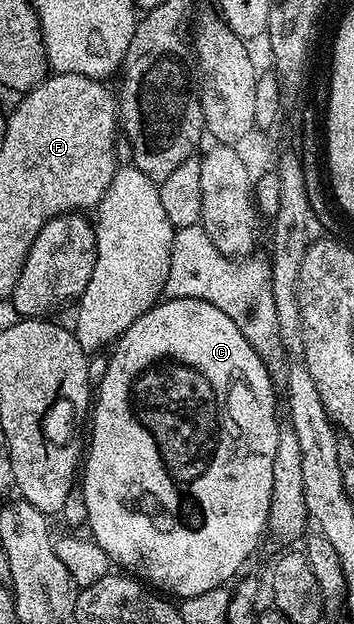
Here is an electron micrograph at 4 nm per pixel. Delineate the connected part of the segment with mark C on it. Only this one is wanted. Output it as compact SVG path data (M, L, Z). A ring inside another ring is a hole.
M168 299L167 301L157 302L142 317L138 317L138 321L134 321L134 325L130 325L130 329L126 329L126 333L120 336L115 347L116 352L113 353L112 360L109 361L108 368L104 371L104 380L100 383L100 400L97 403L95 400L94 403L96 416L92 419L92 444L88 447L88 464L85 467L83 464L82 467L82 475L84 471L84 507L88 510L88 527L92 530L90 535L94 542L108 555L113 564L121 563L124 566L121 568L131 569L141 580L147 581L149 584L152 582L153 588L161 587L161 589L156 588L161 592L169 591L169 593L164 592L169 596L180 595L181 600L189 599L198 593L206 593L206 589L214 589L227 584L229 582L227 579L233 578L232 580L235 580L237 578L235 575L239 573L240 566L247 561L248 554L259 545L264 531L266 533L271 505L271 482L274 480L272 464L274 464L274 451L278 446L278 435L282 428L280 423L276 424L276 395L278 395L278 391L272 385L272 378L262 361L262 357L258 357L258 353L254 353L250 341L246 341L246 337L242 337L242 329L238 329L238 325L234 325L234 321L230 321L230 317L226 317L226 313L222 313L222 309L218 309L201 299Z

